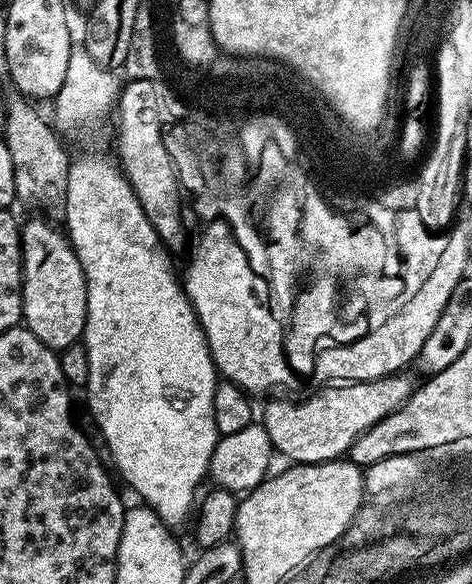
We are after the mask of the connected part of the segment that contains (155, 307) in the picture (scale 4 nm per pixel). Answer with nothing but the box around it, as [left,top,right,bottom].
[65,157,219,523]

